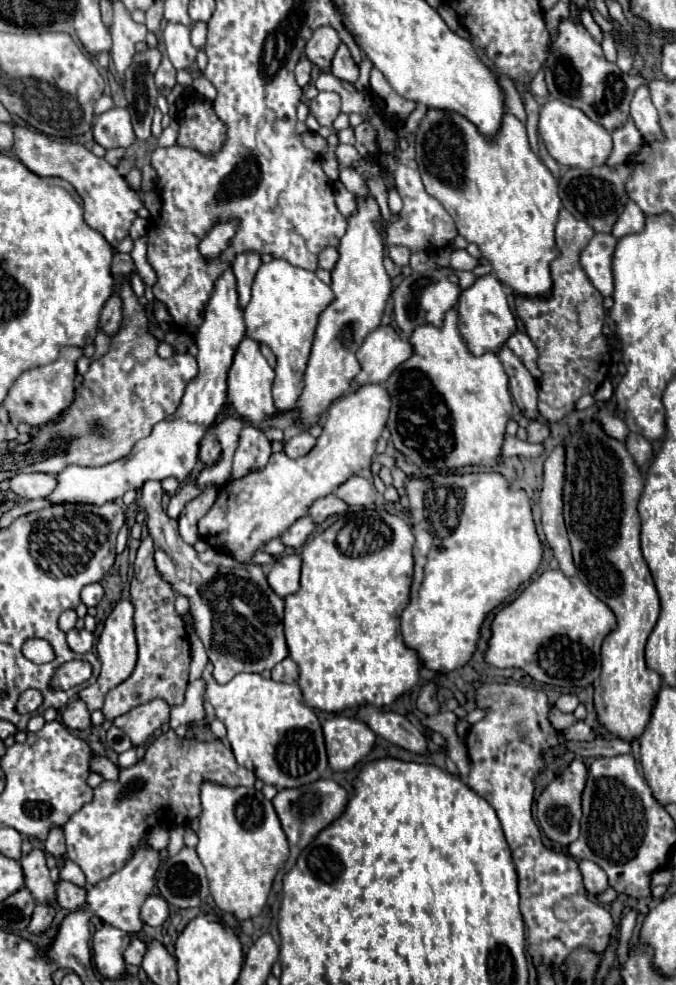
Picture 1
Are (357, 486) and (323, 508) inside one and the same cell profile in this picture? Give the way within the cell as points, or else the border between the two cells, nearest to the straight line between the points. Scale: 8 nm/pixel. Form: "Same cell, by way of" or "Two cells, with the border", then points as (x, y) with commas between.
Two cells, with the border (334, 494), (339, 496), (340, 499), (343, 499), (351, 508)

